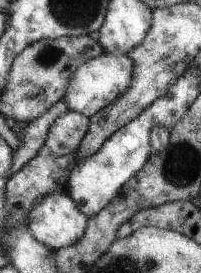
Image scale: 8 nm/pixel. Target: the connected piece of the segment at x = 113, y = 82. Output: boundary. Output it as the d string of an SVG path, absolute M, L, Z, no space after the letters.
M103 51L99 56L80 65L69 80L68 89L63 97L69 109L89 118L98 110L112 104L130 87L134 64L132 58L127 55L114 55Z

